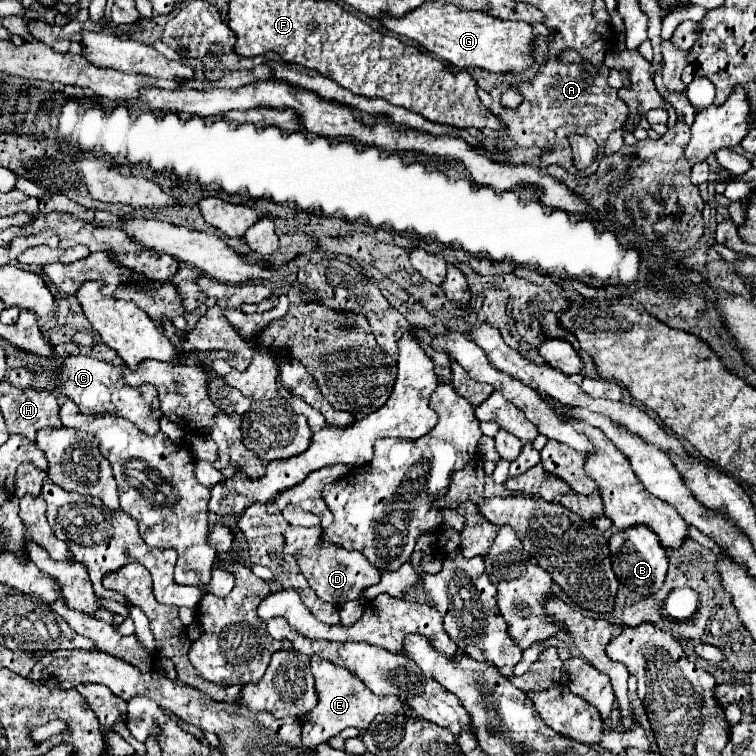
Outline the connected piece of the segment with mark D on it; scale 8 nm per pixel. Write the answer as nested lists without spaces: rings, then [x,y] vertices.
[[[287,526],[283,530],[283,552],[291,554],[297,560],[303,576],[321,600],[339,606],[341,602],[359,600],[363,596],[363,590],[379,584],[381,572],[373,564],[367,564],[365,556],[359,556],[359,552],[343,552],[343,548],[331,548],[331,544],[319,540],[319,532],[321,526]]]

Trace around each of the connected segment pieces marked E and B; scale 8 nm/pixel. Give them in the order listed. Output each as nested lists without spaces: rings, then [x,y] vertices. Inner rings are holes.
[[[311,656],[311,672],[315,676],[315,690],[319,696],[319,704],[301,718],[301,740],[307,748],[317,748],[323,742],[329,742],[333,736],[343,732],[347,726],[365,732],[371,720],[377,714],[403,714],[403,702],[395,700],[395,696],[375,696],[365,684],[359,684],[351,672],[323,660],[319,656]]]
[[[627,528],[623,532],[615,532],[609,538],[609,550],[611,550],[613,572],[625,588],[641,594],[643,598],[655,596],[661,590],[665,582],[669,558],[665,548],[659,548],[659,538],[651,534],[649,528]]]

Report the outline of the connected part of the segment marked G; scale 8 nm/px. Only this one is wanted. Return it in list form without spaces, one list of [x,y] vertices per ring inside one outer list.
[[[427,2],[401,18],[393,18],[387,14],[379,22],[387,30],[415,40],[425,50],[459,68],[477,66],[489,72],[521,72],[533,64],[533,28],[527,22],[509,22],[487,12],[463,10],[447,2]]]

